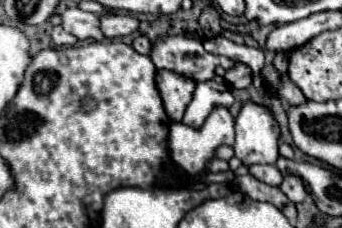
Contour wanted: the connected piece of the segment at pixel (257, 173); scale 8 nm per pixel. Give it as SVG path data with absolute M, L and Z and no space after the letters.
M250 165L250 175L254 175L258 181L268 185L282 183L282 173L276 169L276 165Z

